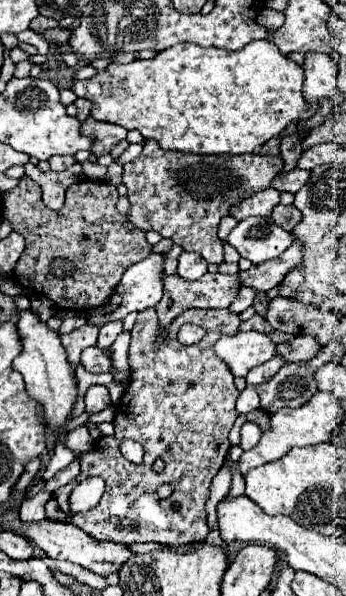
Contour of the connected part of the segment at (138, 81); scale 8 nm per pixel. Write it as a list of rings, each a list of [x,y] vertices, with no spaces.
[[[252,40],[240,52],[176,44],[150,60],[134,60],[130,64],[112,62],[94,78],[74,82],[72,90],[76,96],[92,100],[94,110],[90,116],[94,120],[138,130],[146,140],[154,138],[164,150],[192,154],[250,154],[272,136],[278,136],[288,124],[308,120],[318,112],[318,104],[310,104],[302,96],[302,80],[302,66],[280,54],[270,40]]]

